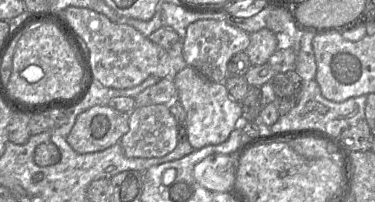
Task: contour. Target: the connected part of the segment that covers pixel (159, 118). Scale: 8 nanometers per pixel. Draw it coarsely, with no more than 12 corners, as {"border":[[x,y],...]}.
{"border":[[167,104],[135,107],[119,143],[127,157],[153,158],[178,143]]}

